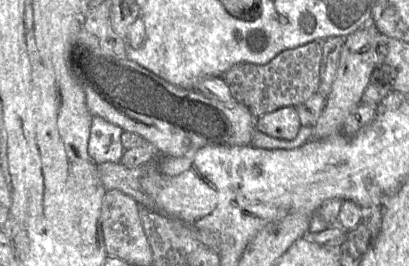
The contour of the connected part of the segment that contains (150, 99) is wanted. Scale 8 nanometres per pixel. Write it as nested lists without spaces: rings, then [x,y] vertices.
[[[84,28],[72,45],[69,69],[82,86],[92,116],[138,134],[162,156],[182,157],[209,145],[249,146],[256,117],[241,102],[222,102],[173,85],[126,57],[108,54]]]

